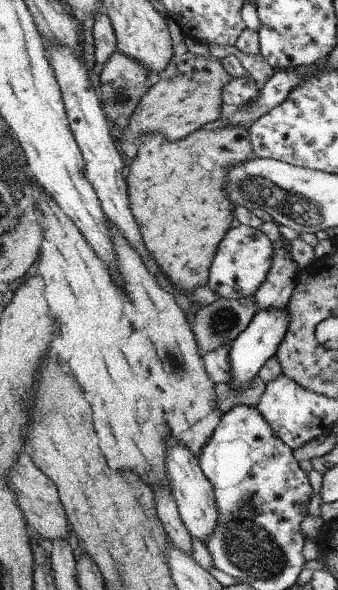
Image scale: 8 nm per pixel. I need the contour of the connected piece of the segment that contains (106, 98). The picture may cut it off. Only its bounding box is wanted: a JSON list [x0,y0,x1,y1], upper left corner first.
[99,50,153,121]

